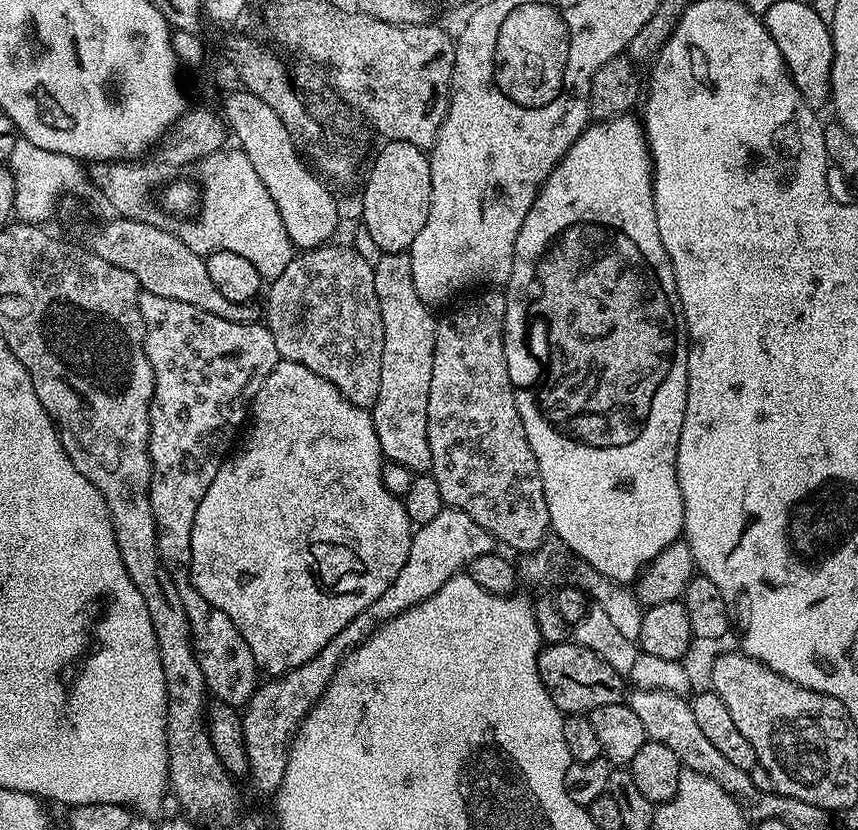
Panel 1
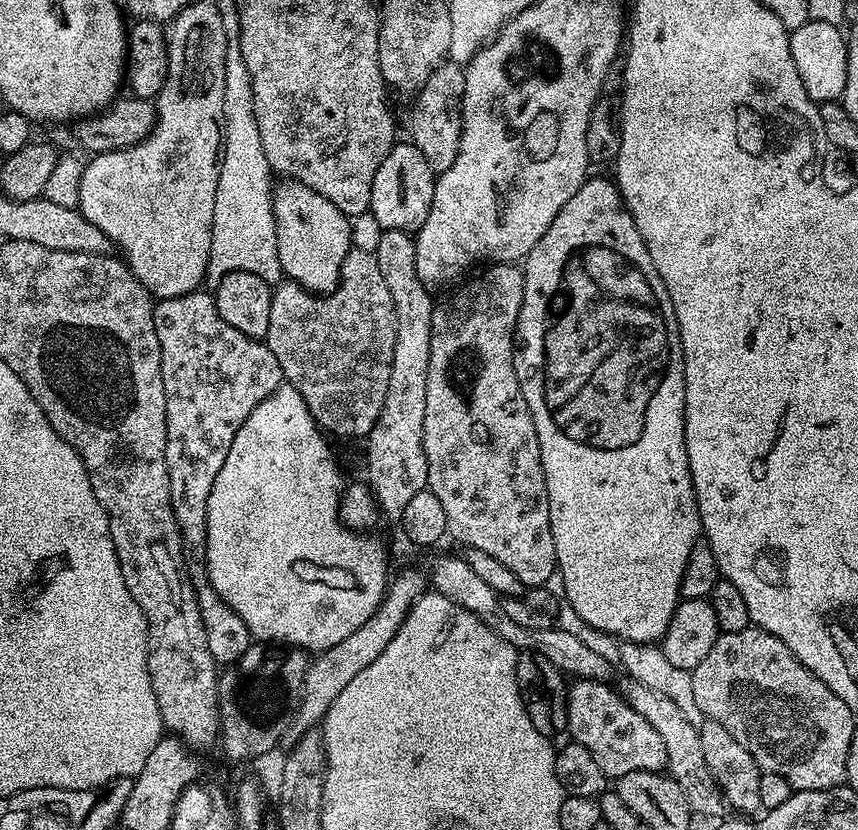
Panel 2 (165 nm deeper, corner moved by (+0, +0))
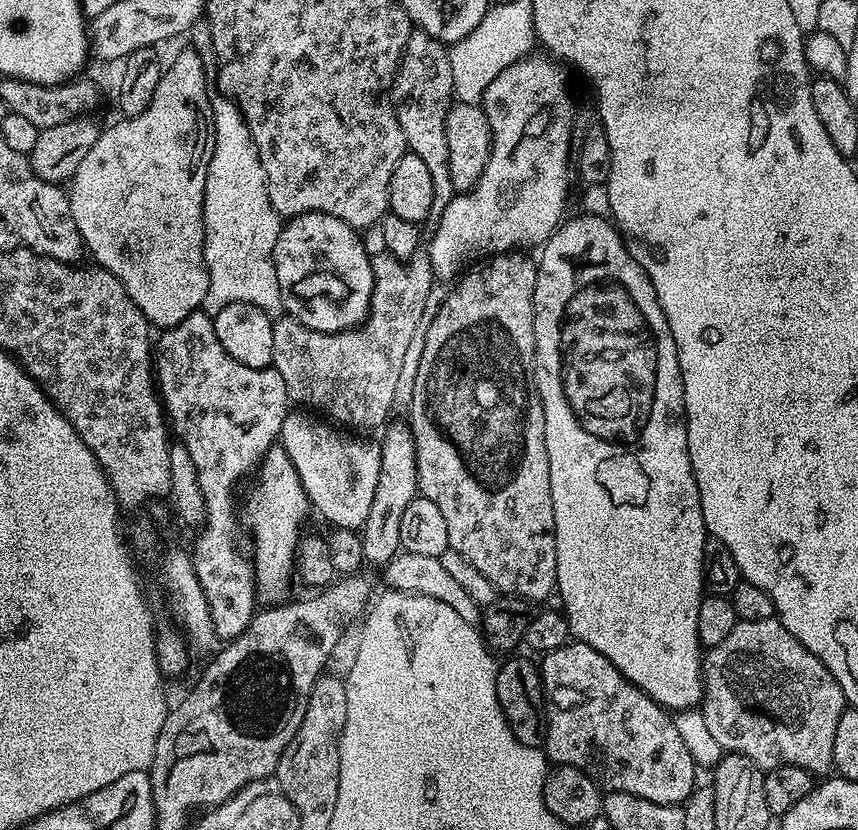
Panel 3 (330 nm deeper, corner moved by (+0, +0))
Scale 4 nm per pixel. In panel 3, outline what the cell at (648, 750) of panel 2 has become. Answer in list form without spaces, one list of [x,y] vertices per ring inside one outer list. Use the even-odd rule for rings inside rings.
[[[569,642],[558,650],[543,653],[538,667],[540,669],[540,677],[544,683],[544,709],[548,715],[548,733],[544,739],[542,748],[553,765],[559,766],[565,764],[566,766],[574,766],[578,770],[585,772],[590,779],[595,780],[601,789],[607,790],[608,792],[634,794],[638,798],[646,798],[646,802],[683,805],[685,800],[692,797],[693,792],[698,787],[698,781],[696,781],[698,765],[694,758],[690,758],[690,750],[686,750],[686,746],[682,743],[682,737],[678,734],[678,726],[676,725],[673,713],[669,709],[663,708],[661,704],[655,704],[655,702],[648,699],[640,689],[633,688],[625,680],[624,675],[613,666],[610,658],[598,654],[598,650],[594,650],[585,644]]]

